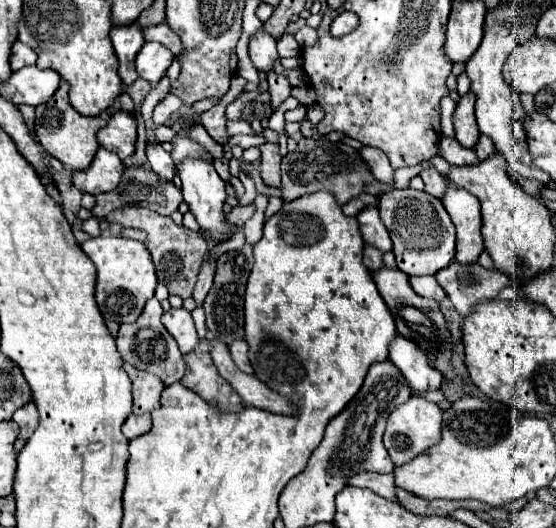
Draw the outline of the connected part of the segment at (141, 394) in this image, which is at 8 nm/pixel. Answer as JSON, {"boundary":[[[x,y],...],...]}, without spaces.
{"boundary":[[[125,363],[123,369],[127,371],[129,379],[133,381],[133,413],[143,415],[143,413],[151,413],[153,409],[157,409],[161,391],[165,389],[165,385],[159,381],[159,377],[155,377],[151,373],[143,373],[129,363]]]}

